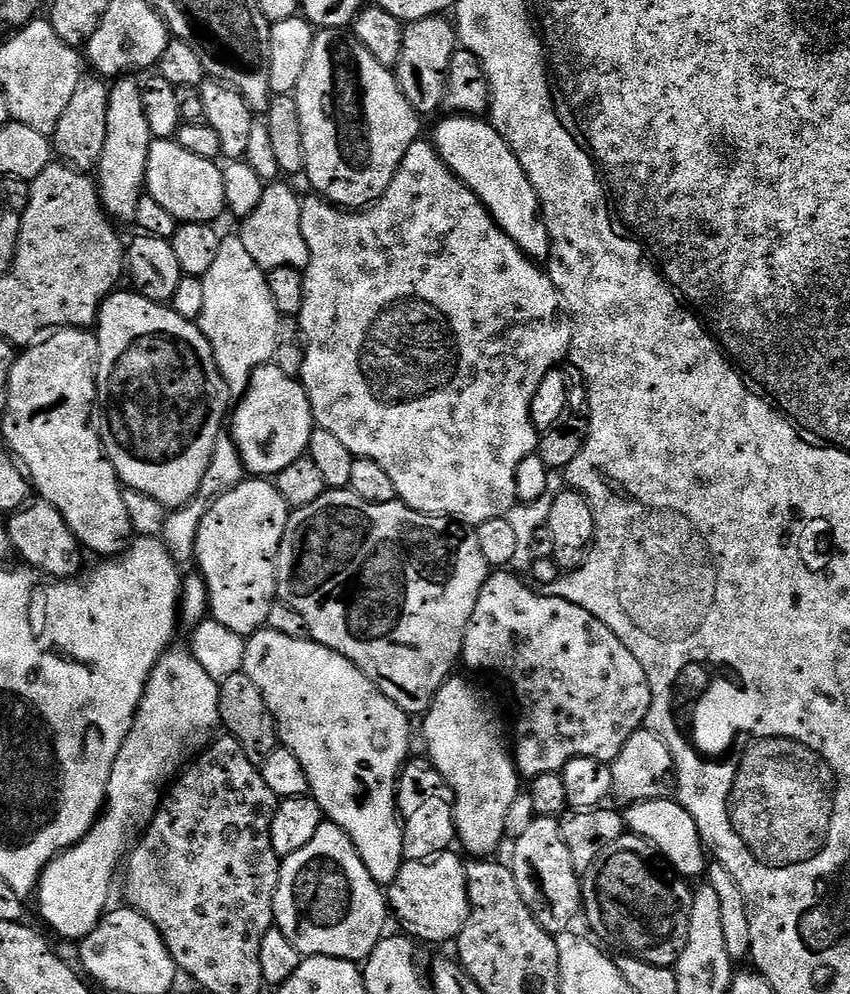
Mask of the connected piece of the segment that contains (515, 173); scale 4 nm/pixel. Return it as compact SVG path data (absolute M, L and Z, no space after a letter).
M459 114L449 117L430 135L431 143L436 145L436 152L442 162L446 162L448 169L482 201L496 225L527 256L537 262L547 261L548 248L552 243L544 218L540 215L540 199L508 143L496 133L487 119Z

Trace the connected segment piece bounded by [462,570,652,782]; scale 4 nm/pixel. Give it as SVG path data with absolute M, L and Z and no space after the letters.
M496 570L489 575L487 582L482 586L478 594L478 602L474 606L472 621L466 626L466 638L464 639L463 667L473 668L476 672L497 672L506 683L512 687L516 695L516 704L520 707L520 713L516 716L516 744L514 740L514 759L516 771L525 781L531 782L536 776L550 774L551 772L563 773L564 767L574 758L594 758L606 765L622 754L622 746L626 746L628 739L645 727L650 710L652 695L650 694L650 682L646 678L646 670L642 670L642 662L622 646L620 639L614 635L594 614L582 610L582 606L574 606L574 602L566 602L561 596L545 594L537 590L531 583L523 584L521 577L512 570Z

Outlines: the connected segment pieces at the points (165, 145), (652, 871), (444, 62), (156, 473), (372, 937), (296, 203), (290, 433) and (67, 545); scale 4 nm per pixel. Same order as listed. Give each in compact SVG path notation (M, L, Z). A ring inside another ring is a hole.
M175 139L152 141L150 154L148 155L148 183L146 185L146 192L147 195L154 198L154 202L158 202L158 206L170 210L170 214L174 214L176 221L185 224L215 225L217 223L216 219L222 214L225 215L226 212L224 206L226 190L222 186L223 177L224 173L217 161L197 158L195 154L190 154L190 150L182 150L182 146L176 143Z
M620 836L582 876L582 916L588 919L591 935L601 945L617 948L620 954L629 952L655 968L675 966L686 950L688 914L672 889L672 880L672 869L649 840Z
M443 15L411 21L404 29L402 58L398 58L394 75L402 94L418 114L436 112L445 103L448 94L448 67L458 50L456 26Z
M117 290L105 300L100 307L98 327L95 329L97 340L100 341L100 359L96 362L96 402L95 415L98 417L98 431L100 441L104 443L104 452L108 460L114 466L116 475L120 477L120 483L138 490L142 494L150 494L150 498L158 498L162 506L169 510L183 508L198 494L202 486L202 478L206 478L206 470L212 461L214 446L222 435L223 426L226 424L226 413L229 411L228 400L230 393L218 366L214 362L214 354L210 350L210 342L202 334L199 323L187 320L178 315L168 304L156 304L153 300L147 300L135 290Z
M331 822L321 824L318 834L314 834L314 838L310 838L302 850L283 857L272 914L275 927L280 928L290 942L294 942L301 957L329 956L353 962L368 959L374 946L378 946L385 935L384 923L390 920L385 889L370 878L370 870L366 870L352 839Z
M272 182L267 185L262 194L262 202L258 202L258 210L254 214L243 217L244 224L238 229L242 246L250 253L250 258L258 262L262 269L288 266L305 269L308 267L310 250L306 246L306 238L302 238L302 203L301 197L285 182Z
M275 362L263 364L250 378L240 404L230 416L230 435L240 451L245 473L256 478L274 478L290 462L301 459L308 451L314 427L310 398L299 379L282 374Z
M37 499L7 517L9 541L12 543L11 551L25 560L29 569L43 574L52 580L70 580L81 575L80 555L82 549L76 536L66 526L66 518L54 506L46 501Z

